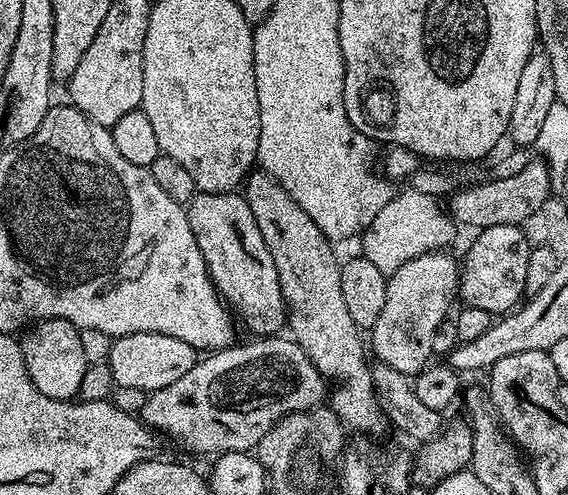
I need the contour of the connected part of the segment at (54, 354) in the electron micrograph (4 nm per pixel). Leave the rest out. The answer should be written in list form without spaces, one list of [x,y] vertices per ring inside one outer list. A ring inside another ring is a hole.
[[[51,319],[36,323],[29,331],[31,332],[25,338],[22,337],[20,348],[34,385],[46,397],[54,400],[74,399],[88,367],[77,327],[63,319]]]

